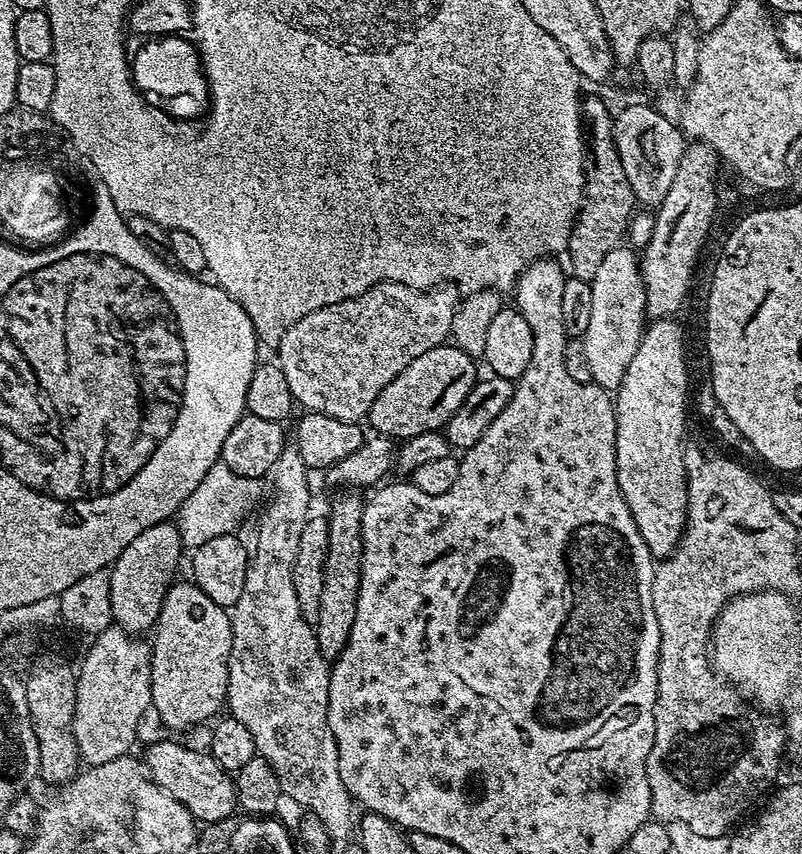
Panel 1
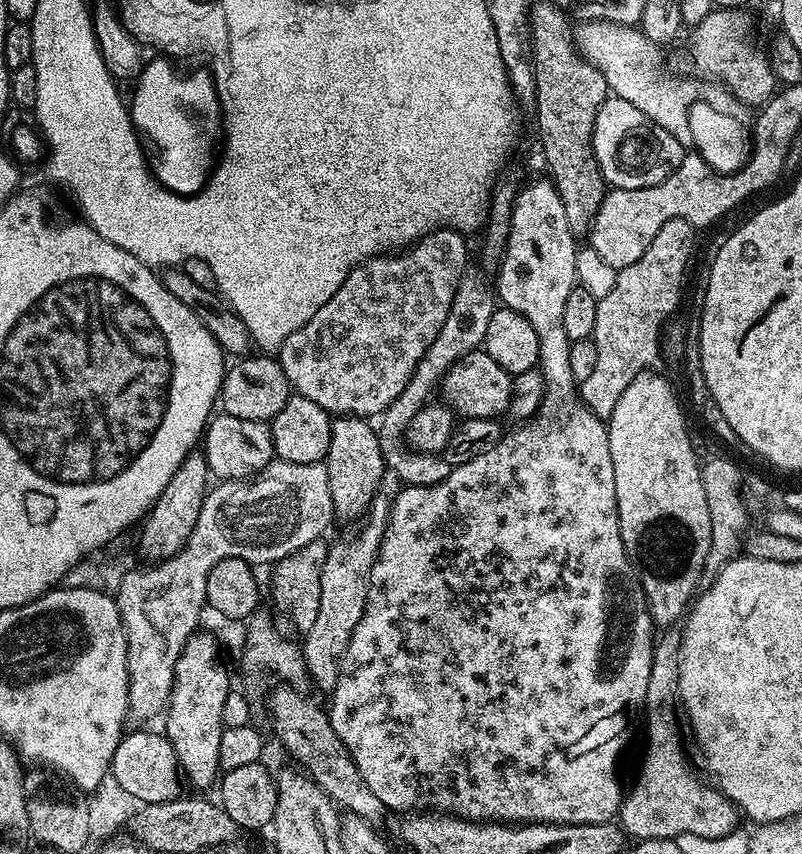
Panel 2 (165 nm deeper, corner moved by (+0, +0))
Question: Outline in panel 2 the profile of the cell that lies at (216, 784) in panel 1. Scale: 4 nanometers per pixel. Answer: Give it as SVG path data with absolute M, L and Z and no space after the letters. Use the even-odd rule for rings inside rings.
M132 732L120 737L118 750L110 754L110 776L129 794L142 798L145 804L166 803L179 797L182 773L167 736L156 732Z

